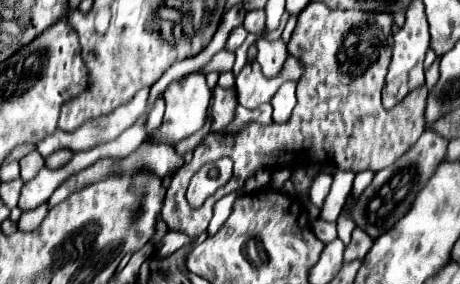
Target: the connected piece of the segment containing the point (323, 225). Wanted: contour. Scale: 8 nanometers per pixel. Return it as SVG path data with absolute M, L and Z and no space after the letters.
M320 217L312 223L312 231L324 244L337 238L336 223L324 221Z

